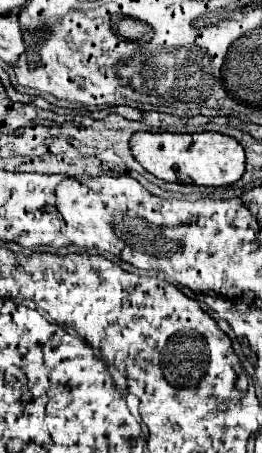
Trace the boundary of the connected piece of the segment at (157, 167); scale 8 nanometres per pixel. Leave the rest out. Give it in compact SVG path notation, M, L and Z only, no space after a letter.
M135 132L129 142L133 158L151 174L167 182L199 184L199 186L223 186L237 182L245 172L243 146L221 132Z

